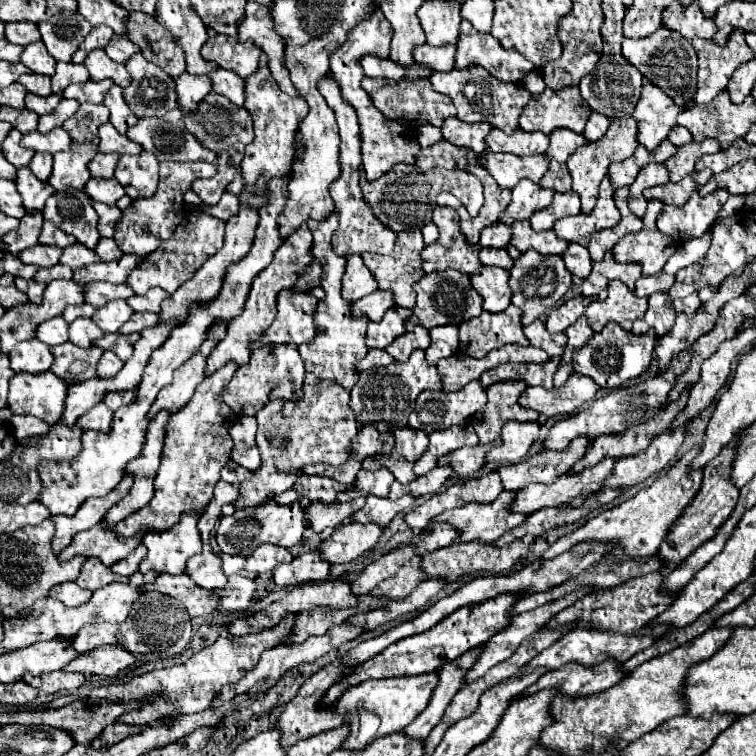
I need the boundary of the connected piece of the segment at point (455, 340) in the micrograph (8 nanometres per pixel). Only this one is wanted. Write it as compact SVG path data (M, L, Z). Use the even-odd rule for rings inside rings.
M441 325L431 329L431 345L425 351L427 361L437 365L439 359L455 355L459 349L459 329L457 325Z

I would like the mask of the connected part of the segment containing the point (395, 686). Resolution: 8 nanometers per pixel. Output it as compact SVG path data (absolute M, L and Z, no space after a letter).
M431 671L427 675L415 675L415 677L393 677L377 681L369 679L365 683L347 689L334 704L334 711L344 718L345 724L351 730L340 748L364 749L375 739L407 727L427 707L427 701L431 699L431 689L435 689L437 681L439 681L439 671Z

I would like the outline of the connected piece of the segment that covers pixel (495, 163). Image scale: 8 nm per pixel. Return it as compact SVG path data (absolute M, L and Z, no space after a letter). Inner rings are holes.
M483 153L479 161L497 181L499 189L513 189L521 179L539 183L543 173L547 171L547 161L543 155L513 157L511 153Z

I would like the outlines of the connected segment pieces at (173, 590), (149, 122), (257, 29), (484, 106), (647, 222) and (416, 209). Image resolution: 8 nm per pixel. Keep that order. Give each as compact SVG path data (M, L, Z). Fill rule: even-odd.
M159 573L153 583L143 585L143 591L159 591L163 595L169 595L169 597L183 601L191 617L209 615L217 607L215 593L195 585L185 573L181 573L181 575Z
M175 109L171 113L165 115L165 119L161 117L145 117L145 119L139 119L129 131L127 131L127 137L139 145L143 145L145 151L153 153L159 161L209 161L213 163L217 159L217 155L203 147L185 127L185 121L183 121L183 113L181 109Z
M253 1L247 3L245 7L245 19L239 25L239 41L251 39L255 45L269 55L269 71L273 79L277 81L279 89L287 95L299 95L299 91L293 87L287 69L283 67L283 37L275 33L273 21L271 21L271 11L263 5L257 5Z
M469 67L469 69L453 69L447 73L433 73L431 75L431 85L435 91L451 97L453 105L457 107L457 117L467 123L491 123L493 127L505 131L507 135L513 133L519 127L519 115L527 101L531 99L531 93L515 83L505 83L495 79L491 73L487 73L481 67ZM469 85L469 95L465 93Z
M651 199L647 205L647 213L643 217L643 231L627 235L627 245L621 243L613 249L613 259L617 263L639 263L643 267L643 275L657 275L663 271L667 259L675 253L675 241L663 233L659 233L655 219L663 203Z
M400 163L394 165L383 177L375 181L367 181L363 177L363 167L359 167L359 181L361 181L359 185L363 191L363 199L367 201L375 217L379 217L379 221L383 221L383 225L387 225L395 233L407 229L421 229L425 223L429 223L435 209L435 197L441 191L449 191L456 196L467 207L472 217L477 216L483 205L481 181L475 175L461 170L430 169L423 172L416 165Z

